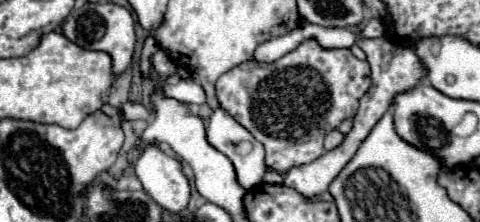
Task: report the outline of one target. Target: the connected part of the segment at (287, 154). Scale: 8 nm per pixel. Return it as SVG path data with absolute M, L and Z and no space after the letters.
M316 39L304 41L294 51L274 63L242 63L216 81L220 107L230 113L244 129L248 129L266 149L266 165L278 173L312 163L324 153L324 137L328 129L336 129L344 119L352 119L358 111L360 97L370 87L370 65L352 55L350 49L324 49Z

